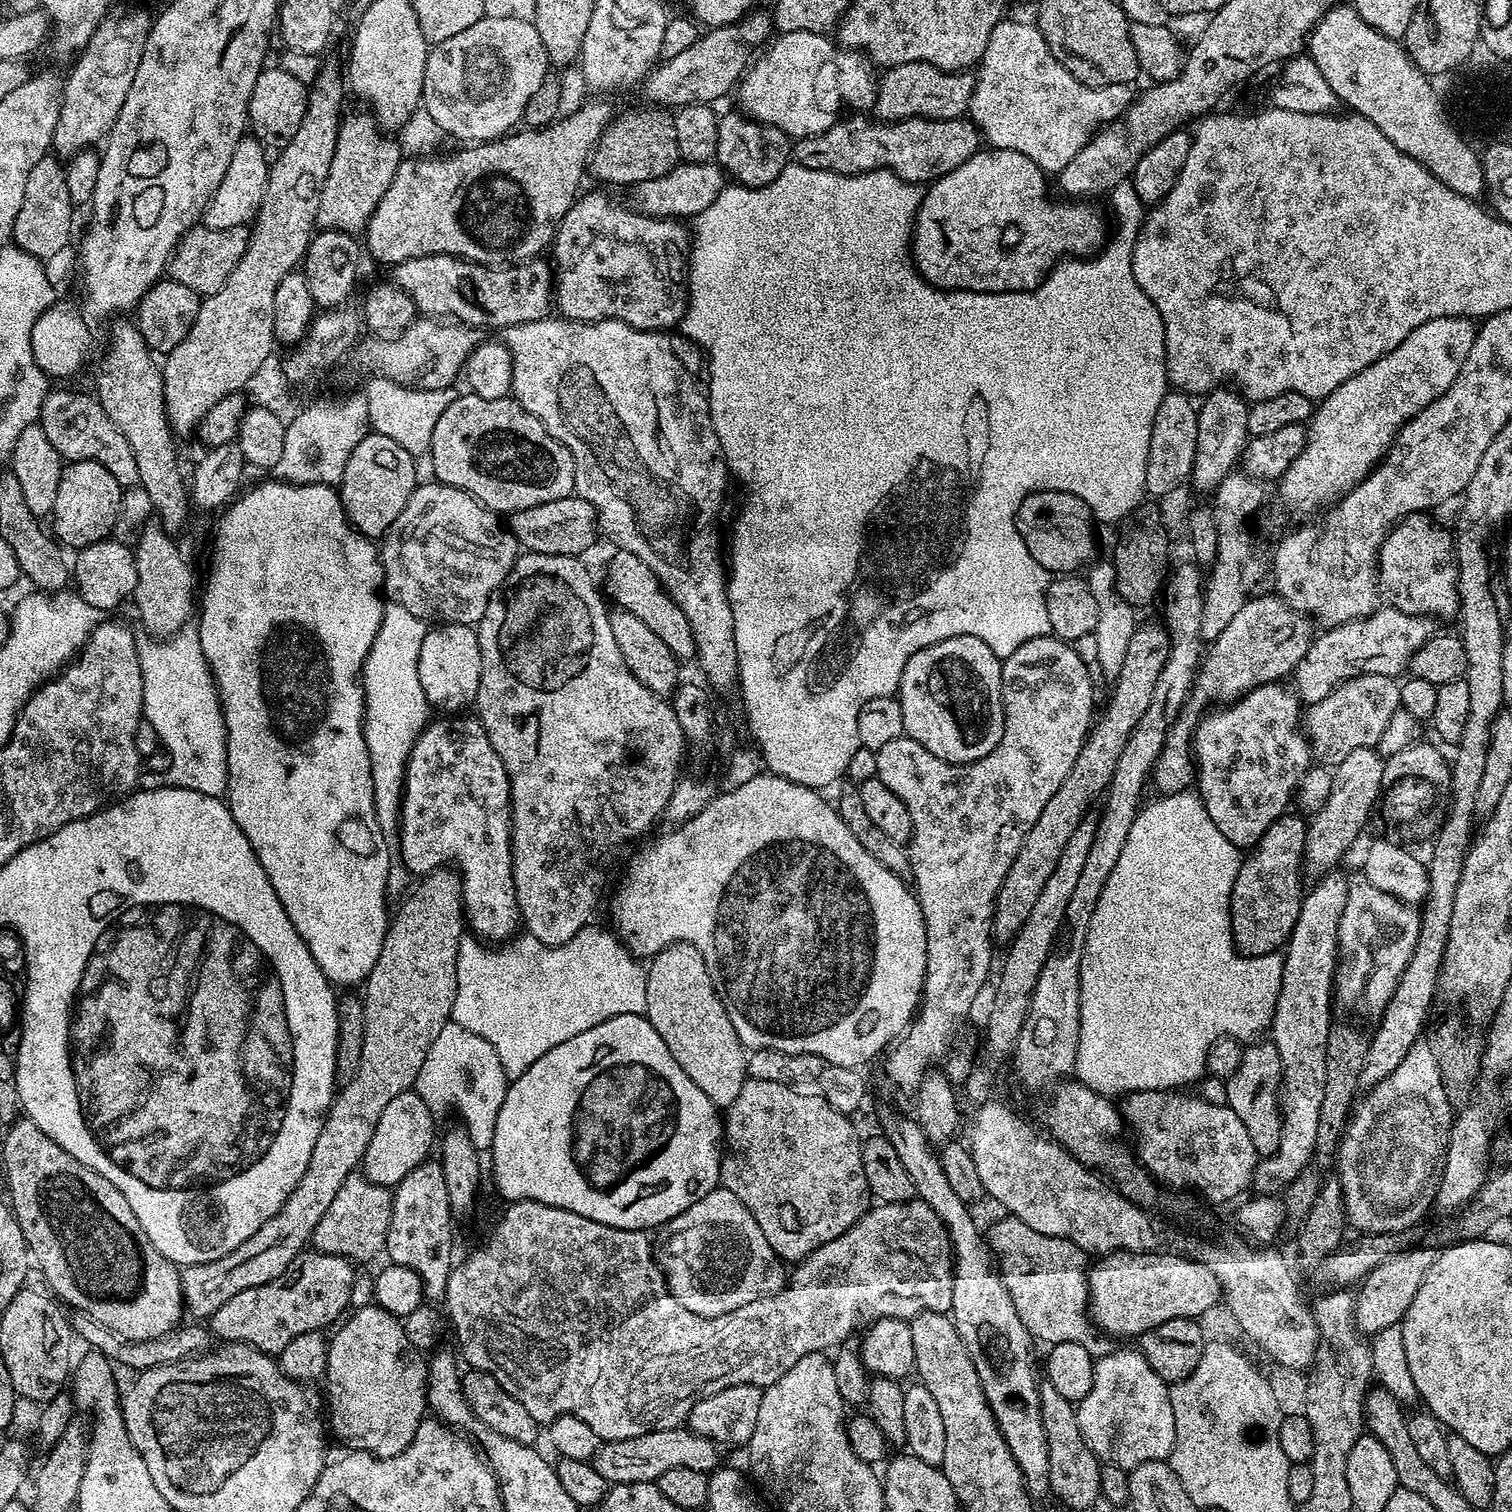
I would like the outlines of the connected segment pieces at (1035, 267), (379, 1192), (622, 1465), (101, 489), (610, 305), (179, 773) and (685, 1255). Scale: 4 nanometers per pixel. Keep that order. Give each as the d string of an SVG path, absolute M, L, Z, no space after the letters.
M989 147L987 150L981 150L973 154L969 160L962 162L962 166L958 166L954 170L950 170L945 176L937 176L935 180L927 185L926 191L921 195L920 208L916 211L916 222L912 225L912 262L916 265L916 271L919 272L920 277L928 284L932 284L935 288L943 288L953 292L1030 292L1037 288L1042 281L1044 281L1048 273L1060 263L1062 258L1087 258L1093 254L1099 253L1106 244L1106 232L1104 236L1104 220L1100 217L1100 212L1096 208L1091 208L1091 203L1088 202L1064 202L1068 204L1055 204L1054 201L1048 197L1048 180L1049 177L1040 167L1034 162L1030 162L1030 158L1026 158L1026 154L1018 154L1018 150L1002 150L1001 148Z
M359 1171L352 1172L346 1182L342 1182L334 1202L326 1214L322 1214L322 1222L314 1226L311 1247L318 1252L341 1256L353 1262L372 1260L385 1251L386 1234L390 1230L390 1214L392 1213L392 1193L387 1187L372 1184Z
M681 1426L670 1430L654 1430L650 1434L638 1434L638 1438L622 1438L601 1443L594 1463L598 1474L602 1474L602 1478L606 1478L609 1485L630 1482L651 1484L662 1478L666 1470L675 1470L677 1466L687 1466L690 1470L702 1470L711 1474L721 1463L720 1452L721 1449L712 1440L699 1436L687 1426Z
M96 460L71 461L63 469L58 485L58 498L55 499L53 510L50 513L51 519L56 519L52 524L53 529L51 528L55 539L68 550L79 550L99 540L109 539L114 522L120 518L121 495L120 483L116 481L114 474L110 474L110 470L106 470L106 466L102 466Z
M588 192L581 195L570 207L562 222L556 228L556 239L550 245L551 263L554 265L554 308L566 320L581 320L584 324L593 324L599 320L617 320L637 328L642 332L658 332L672 330L684 318L688 308L688 254L692 250L692 238L687 227L683 228L679 219L660 220L656 216L644 216L633 210L627 203L619 204L611 200L604 192Z
M189 626L167 638L144 638L137 643L140 669L144 671L143 719L158 734L161 745L168 749L172 765L166 780L171 787L198 790L198 794L223 797L228 791L228 767L226 766L226 726L224 711L220 708L220 693L216 678L202 654L200 634Z
M717 1186L710 1194L706 1194L706 1198L698 1198L698 1202L694 1202L694 1206L690 1206L690 1210L682 1210L682 1214L678 1214L670 1222L661 1224L654 1236L654 1255L656 1265L662 1270L664 1281L668 1284L670 1294L674 1298L678 1298L678 1302L682 1302L682 1306L686 1306L686 1310L694 1310L694 1314L699 1316L730 1314L730 1310L738 1310L738 1306L746 1306L750 1302L758 1302L762 1298L778 1294L784 1289L786 1283L785 1265L770 1246L770 1242L766 1242L766 1234L762 1234L762 1229L759 1228L758 1222L754 1222L754 1214L750 1214L750 1210L746 1210L746 1206L742 1206L742 1202L738 1202L735 1194L729 1188L723 1186Z

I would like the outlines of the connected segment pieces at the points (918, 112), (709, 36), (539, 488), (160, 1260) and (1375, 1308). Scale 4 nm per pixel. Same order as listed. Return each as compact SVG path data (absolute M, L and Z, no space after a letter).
M906 62L883 73L878 84L874 112L881 121L909 120L917 116L927 120L958 120L967 113L974 94L975 75L971 71L944 72L926 62Z
M753 11L738 24L708 28L705 36L704 33L697 35L694 46L689 46L683 54L678 54L675 58L664 60L643 85L645 94L652 99L649 101L653 105L675 110L691 104L712 104L722 99L731 88L733 91L753 59L748 48L756 48L760 43L763 45L773 35L771 15L767 11L760 11Z
M471 394L457 395L450 406L443 410L434 427L430 457L435 479L442 484L470 494L479 504L497 514L511 514L530 510L530 506L542 506L554 502L554 498L573 495L574 458L566 446L562 446L518 401L508 396L487 400Z
M17 1118L7 1125L5 1132L8 1133L4 1136L4 1176L12 1195L10 1207L18 1218L18 1226L22 1226L31 1259L35 1267L36 1264L40 1267L51 1295L69 1309L90 1314L94 1322L102 1322L102 1326L114 1330L125 1341L150 1340L174 1331L181 1323L180 1315L186 1312L180 1268L154 1250L154 1242L146 1238L142 1222L134 1218L130 1202L122 1198L122 1190L106 1182L90 1166L82 1166L78 1158L62 1150L54 1138L42 1134L30 1119Z
M1412 1248L1409 1252L1401 1250L1361 1280L1355 1293L1356 1328L1359 1332L1371 1338L1380 1330L1399 1325L1406 1310L1410 1310L1410 1302L1414 1302L1414 1294L1418 1294L1418 1286L1422 1286L1422 1278L1426 1278L1436 1258L1437 1253L1428 1248Z

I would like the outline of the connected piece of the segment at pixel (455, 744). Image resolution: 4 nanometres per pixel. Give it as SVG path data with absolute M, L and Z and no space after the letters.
M456 714L451 718L433 719L414 742L414 746L408 755L408 765L404 767L404 795L400 798L400 826L398 829L398 841L400 840L400 856L403 867L409 873L416 872L417 877L433 872L436 868L451 866L458 873L458 879L462 886L462 898L464 899L464 915L469 929L472 928L477 937L484 942L504 942L513 935L516 924L521 923L520 907L516 901L516 891L514 890L514 874L512 873L512 799L510 798L510 782L506 774L506 766L502 766L502 758L490 746L490 738L486 730L480 725L479 719L475 715Z

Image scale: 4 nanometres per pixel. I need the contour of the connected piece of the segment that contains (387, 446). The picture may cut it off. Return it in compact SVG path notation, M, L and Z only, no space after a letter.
M369 431L362 442L354 446L354 454L350 454L350 462L346 462L346 470L338 485L349 524L373 542L384 537L390 526L394 526L394 518L406 510L406 502L410 502L410 494L416 489L416 464L417 457L407 453L393 439Z

